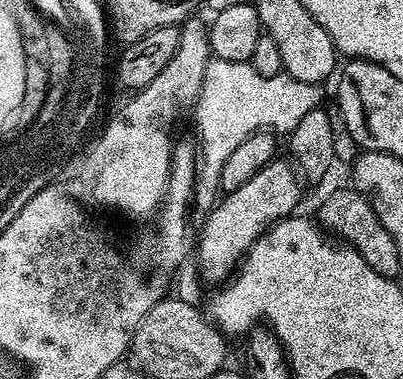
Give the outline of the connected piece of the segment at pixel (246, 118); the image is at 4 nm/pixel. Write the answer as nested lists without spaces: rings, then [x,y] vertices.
[[[214,57],[207,62],[201,93],[193,108],[195,127],[199,130],[199,139],[197,138],[199,160],[195,169],[195,192],[191,198],[192,224],[202,224],[203,220],[207,218],[207,214],[219,202],[221,198],[219,185],[221,169],[225,169],[225,161],[229,161],[230,155],[237,150],[237,145],[241,145],[241,141],[245,141],[245,137],[249,137],[254,131],[270,129],[275,133],[280,133],[279,131],[283,131],[283,133],[291,132],[297,125],[297,121],[301,121],[301,117],[305,117],[305,113],[321,106],[324,102],[322,100],[323,90],[324,88],[318,83],[297,81],[285,73],[272,79],[261,77],[261,73],[257,73],[257,69],[253,69],[250,62],[234,63]]]

